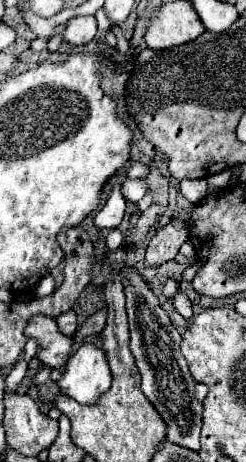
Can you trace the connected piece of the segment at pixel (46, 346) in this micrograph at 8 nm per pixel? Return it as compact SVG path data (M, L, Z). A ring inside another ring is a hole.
M46 315L30 317L24 333L26 333L26 337L34 337L40 341L36 357L42 363L46 363L58 371L62 371L66 367L66 361L70 359L70 353L72 353L74 339L66 337L58 329L58 325L52 317L46 317Z

